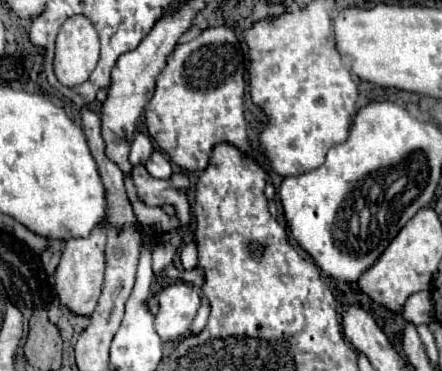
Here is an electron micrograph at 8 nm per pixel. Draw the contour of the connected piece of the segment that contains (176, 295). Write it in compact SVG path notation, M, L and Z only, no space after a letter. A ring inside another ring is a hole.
M173 283L159 293L159 313L155 327L163 341L173 341L189 333L191 323L201 307L199 289L191 283Z

